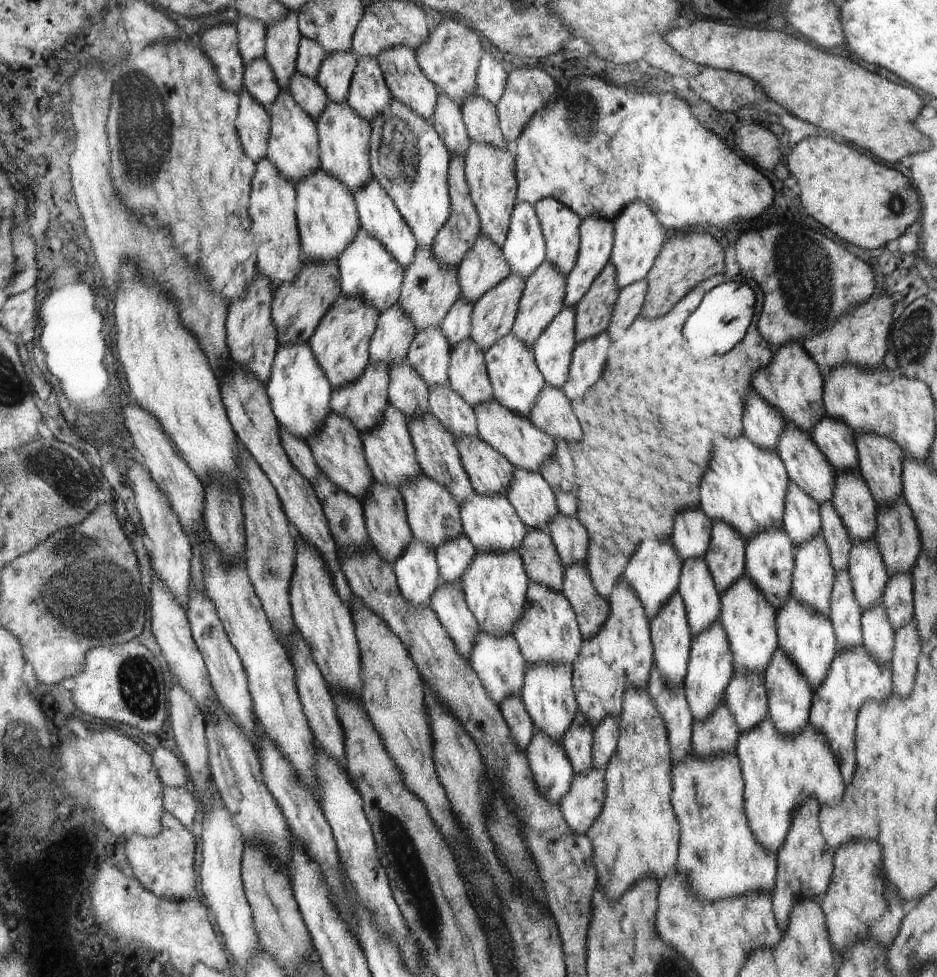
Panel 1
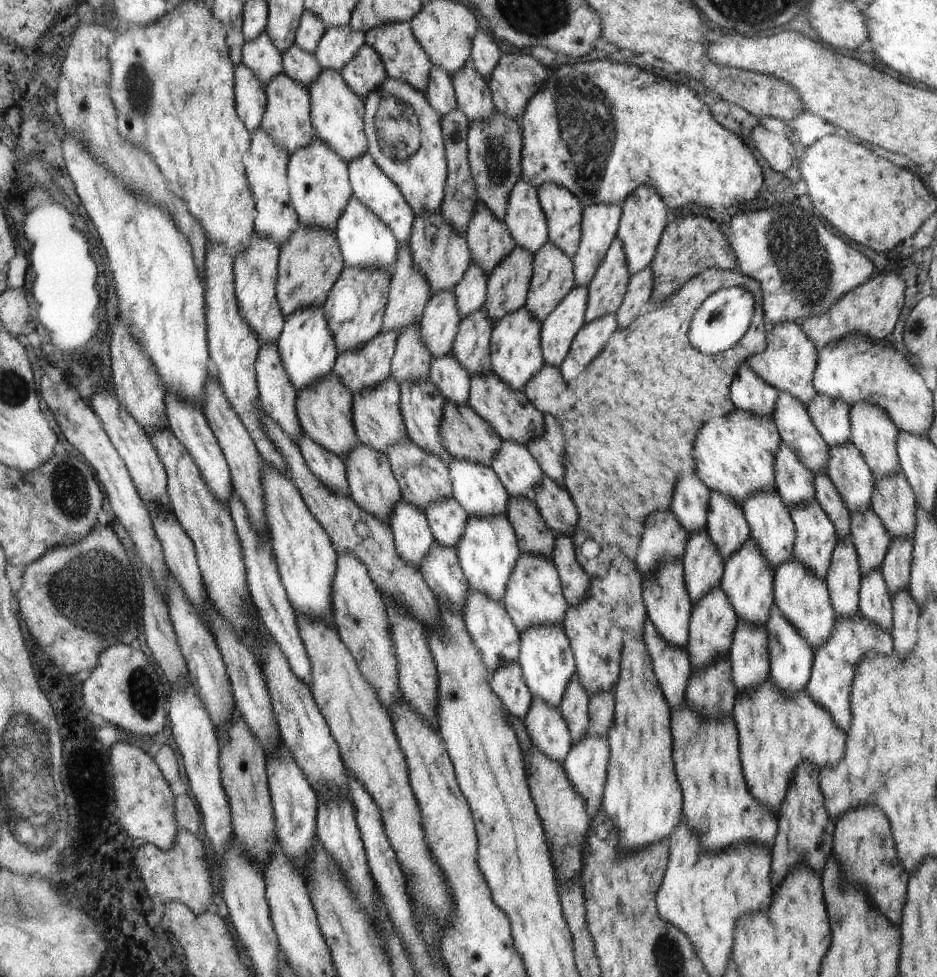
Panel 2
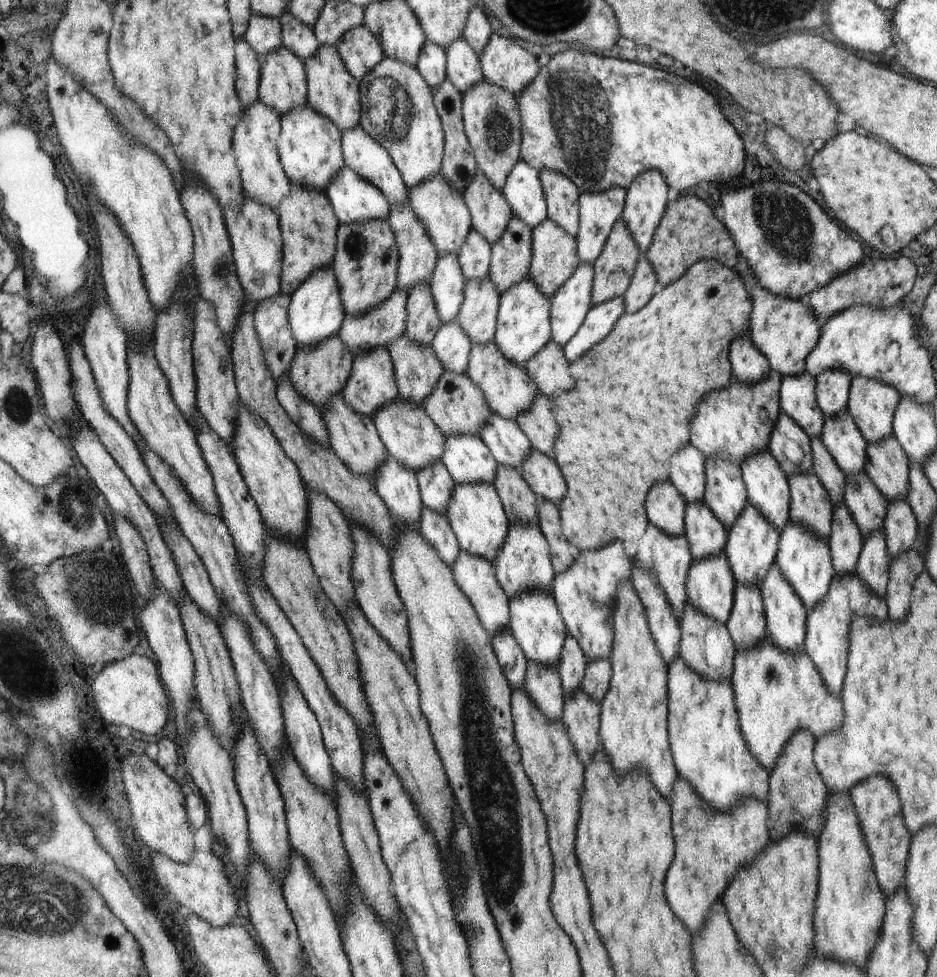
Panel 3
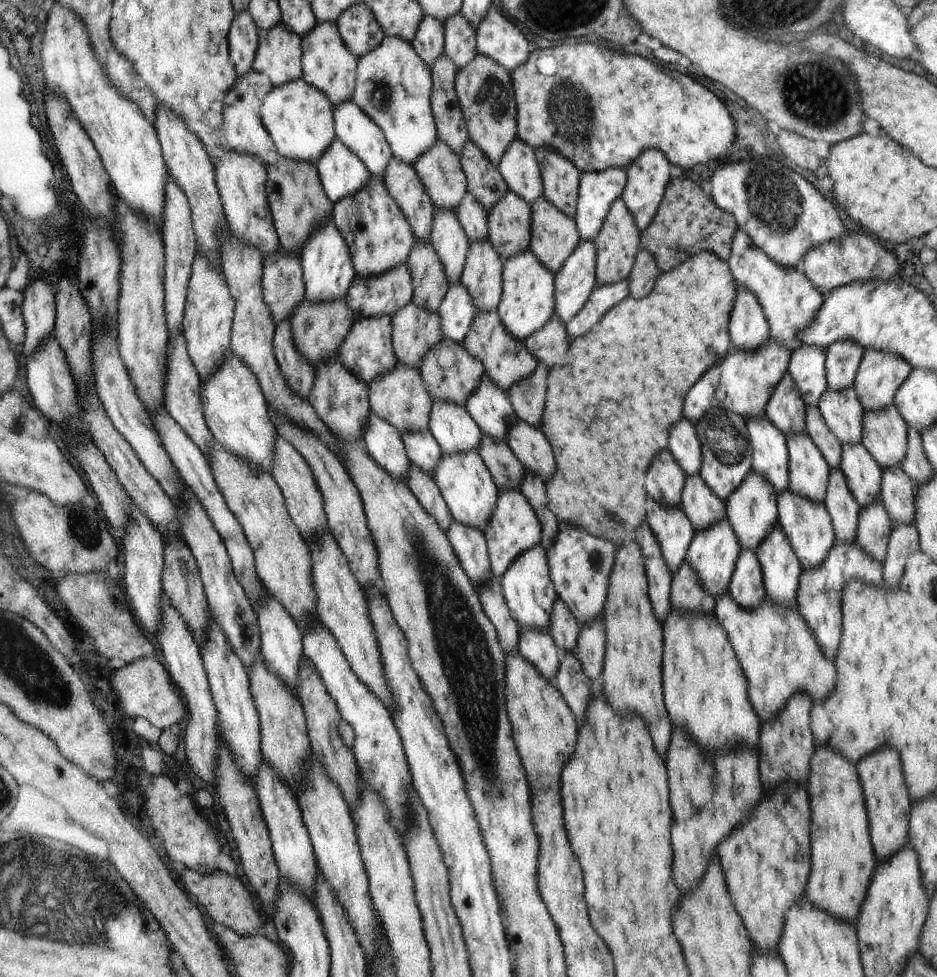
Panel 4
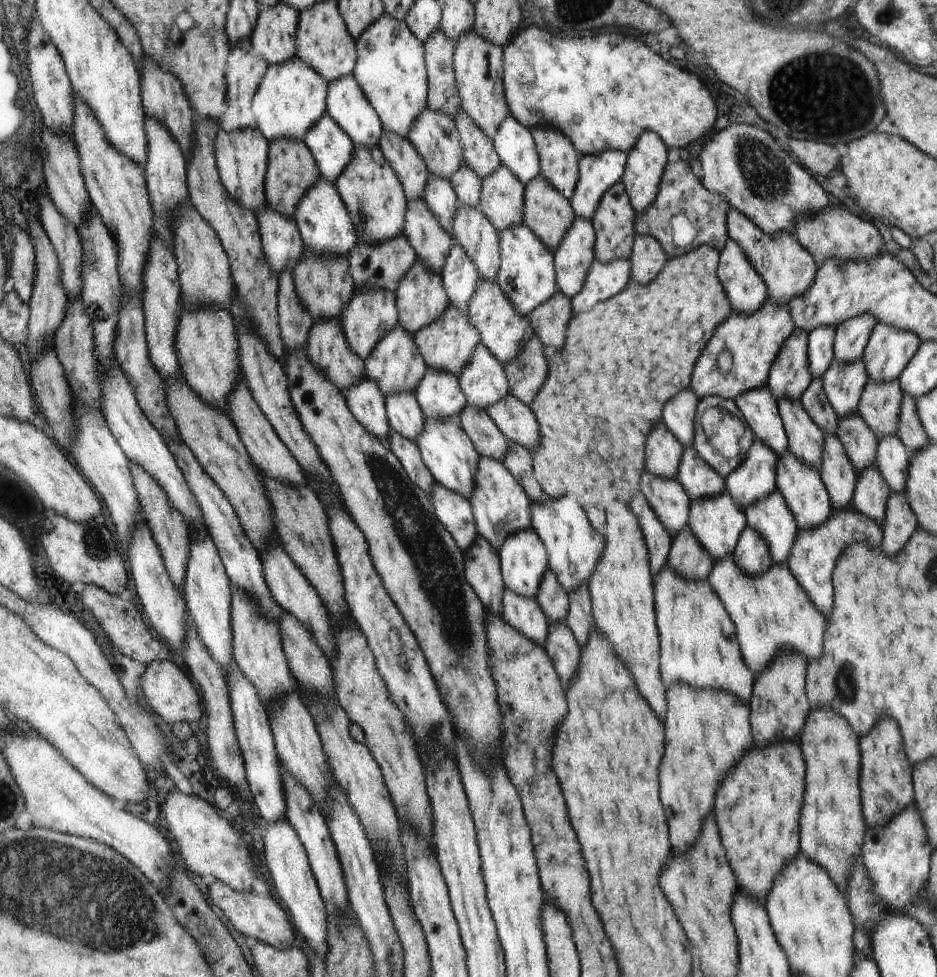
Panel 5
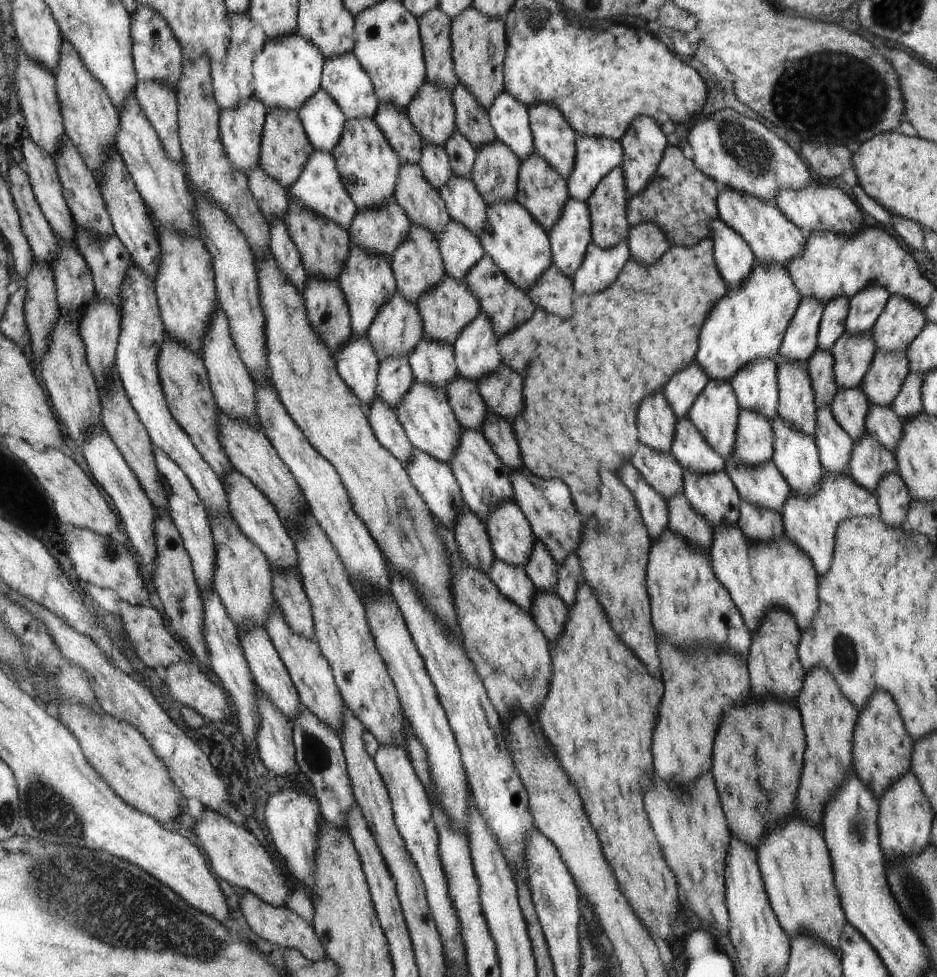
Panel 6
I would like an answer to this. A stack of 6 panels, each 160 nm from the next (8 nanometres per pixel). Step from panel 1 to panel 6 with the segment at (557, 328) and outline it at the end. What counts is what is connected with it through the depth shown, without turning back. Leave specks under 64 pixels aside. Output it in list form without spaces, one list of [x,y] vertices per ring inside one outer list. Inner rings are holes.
[[[572,199],[564,220],[556,224],[556,232],[551,232],[551,252],[558,270],[568,278],[574,278],[591,244],[591,213],[586,202]]]

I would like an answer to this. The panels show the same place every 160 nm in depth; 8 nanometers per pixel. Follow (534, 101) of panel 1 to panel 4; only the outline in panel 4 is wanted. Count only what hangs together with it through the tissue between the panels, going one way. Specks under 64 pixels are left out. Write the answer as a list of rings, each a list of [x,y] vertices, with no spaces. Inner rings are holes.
[[[494,2],[478,23],[475,33],[477,52],[489,56],[508,72],[522,67],[531,54],[528,40],[508,18],[500,14]]]

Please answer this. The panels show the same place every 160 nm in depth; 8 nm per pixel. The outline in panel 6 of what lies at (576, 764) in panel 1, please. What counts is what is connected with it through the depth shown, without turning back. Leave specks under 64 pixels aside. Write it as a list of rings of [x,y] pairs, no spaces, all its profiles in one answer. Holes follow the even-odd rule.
[[[535,540],[524,570],[530,577],[537,592],[554,589],[557,583],[558,569],[558,562],[556,562],[555,558],[548,552],[544,543]]]

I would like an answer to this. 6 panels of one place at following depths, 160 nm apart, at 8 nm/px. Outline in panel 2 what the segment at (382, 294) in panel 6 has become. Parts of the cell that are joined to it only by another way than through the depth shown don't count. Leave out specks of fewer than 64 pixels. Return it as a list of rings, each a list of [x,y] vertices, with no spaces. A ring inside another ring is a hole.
[[[391,374],[388,380],[384,380],[379,386],[372,387],[368,392],[360,391],[354,394],[352,414],[359,442],[383,452],[386,456],[392,446],[408,439],[406,422],[403,420],[402,413],[402,385],[392,378]]]

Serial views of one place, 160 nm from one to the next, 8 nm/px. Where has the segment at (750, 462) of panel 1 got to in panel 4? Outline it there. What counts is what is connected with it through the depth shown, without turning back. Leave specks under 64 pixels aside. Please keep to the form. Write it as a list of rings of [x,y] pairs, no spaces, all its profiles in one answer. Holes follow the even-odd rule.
[[[769,337],[758,350],[735,351],[730,348],[723,362],[712,366],[712,372],[708,372],[708,376],[704,376],[704,380],[700,380],[696,388],[692,388],[692,396],[688,396],[688,404],[684,404],[684,418],[697,422],[709,408],[723,408],[746,418],[759,417],[765,412],[774,387],[786,375],[790,360],[791,348],[779,343],[774,337]],[[718,386],[724,387],[724,398],[716,398]]]

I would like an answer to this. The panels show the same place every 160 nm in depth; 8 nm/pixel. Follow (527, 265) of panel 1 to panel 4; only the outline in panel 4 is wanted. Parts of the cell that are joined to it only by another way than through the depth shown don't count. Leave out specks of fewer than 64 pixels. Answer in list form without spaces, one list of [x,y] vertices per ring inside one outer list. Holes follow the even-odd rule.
[[[512,140],[497,168],[510,190],[523,197],[528,204],[543,196],[542,166],[534,149],[523,140]]]

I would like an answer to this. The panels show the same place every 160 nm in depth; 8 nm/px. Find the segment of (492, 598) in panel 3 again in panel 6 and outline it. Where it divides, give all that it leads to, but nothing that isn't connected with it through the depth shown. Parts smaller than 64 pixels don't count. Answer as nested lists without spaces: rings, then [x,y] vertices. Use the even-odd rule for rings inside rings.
[[[414,448],[404,466],[436,520],[453,530],[454,519],[464,502],[449,464]]]

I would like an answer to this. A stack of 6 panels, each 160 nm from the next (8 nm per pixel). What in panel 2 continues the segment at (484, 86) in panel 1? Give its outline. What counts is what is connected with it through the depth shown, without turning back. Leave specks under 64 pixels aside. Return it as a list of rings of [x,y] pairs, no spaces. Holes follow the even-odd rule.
[[[480,29],[475,32],[470,56],[476,70],[486,80],[489,79],[501,55],[500,48],[496,45],[492,34],[490,34],[490,30],[488,31]]]

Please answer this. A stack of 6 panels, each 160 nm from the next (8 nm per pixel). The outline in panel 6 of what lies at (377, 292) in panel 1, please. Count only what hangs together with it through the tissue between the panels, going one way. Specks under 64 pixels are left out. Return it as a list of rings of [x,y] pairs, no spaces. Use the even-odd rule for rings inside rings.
[[[320,88],[297,113],[314,150],[332,152],[340,144],[347,119],[331,93]]]

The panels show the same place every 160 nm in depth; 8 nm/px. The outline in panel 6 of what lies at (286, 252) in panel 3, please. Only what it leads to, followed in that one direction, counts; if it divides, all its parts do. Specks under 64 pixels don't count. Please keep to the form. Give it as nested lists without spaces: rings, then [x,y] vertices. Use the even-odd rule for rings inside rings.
[[[280,107],[267,109],[259,163],[264,173],[275,178],[275,181],[278,181],[280,185],[288,190],[302,176],[313,152],[314,145],[307,136],[307,131],[296,111],[288,111]]]

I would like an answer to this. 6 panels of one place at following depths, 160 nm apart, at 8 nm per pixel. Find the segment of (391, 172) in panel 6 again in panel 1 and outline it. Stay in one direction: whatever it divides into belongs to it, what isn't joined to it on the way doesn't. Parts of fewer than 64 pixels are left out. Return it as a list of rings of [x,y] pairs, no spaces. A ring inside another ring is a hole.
[[[341,292],[339,300],[326,312],[311,336],[310,344],[316,360],[327,373],[332,388],[346,387],[366,372],[370,364],[371,339],[378,330],[379,316],[379,310],[372,303],[356,295],[347,297],[344,292]]]

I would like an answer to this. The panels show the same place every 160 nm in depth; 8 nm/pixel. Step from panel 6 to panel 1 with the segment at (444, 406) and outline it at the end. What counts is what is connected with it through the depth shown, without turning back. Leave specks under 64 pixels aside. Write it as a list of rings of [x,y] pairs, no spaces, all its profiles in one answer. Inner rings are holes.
[[[518,551],[476,552],[461,583],[468,608],[477,618],[480,631],[494,636],[510,635],[514,631],[526,604],[529,583]]]

